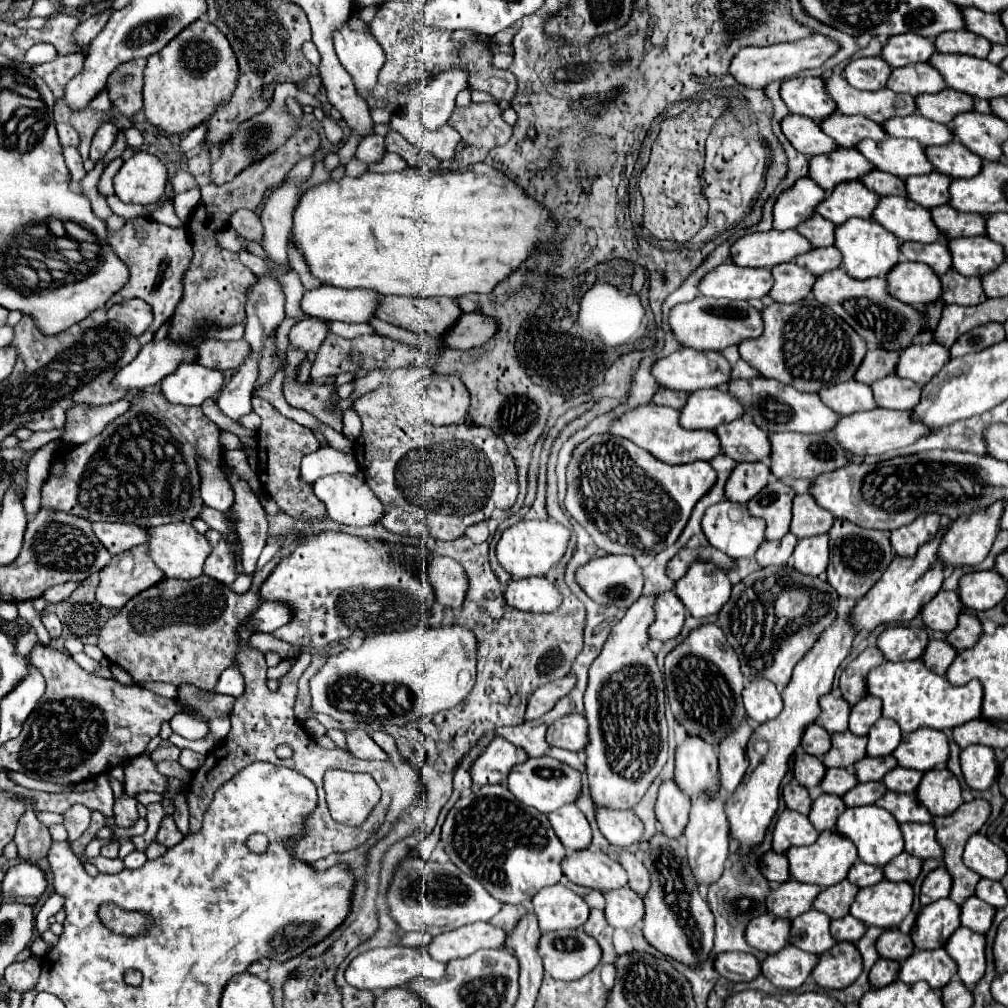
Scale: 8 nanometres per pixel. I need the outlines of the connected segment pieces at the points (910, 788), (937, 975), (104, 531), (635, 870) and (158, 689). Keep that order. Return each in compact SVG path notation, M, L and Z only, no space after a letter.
M895 767L883 777L883 783L889 791L895 791L895 793L915 793L921 777L923 777L921 771Z
M917 949L901 965L899 981L907 985L927 981L931 989L941 989L953 979L955 971L957 971L955 963L951 963L951 957L947 957L945 949L933 949L933 951Z
M93 523L93 533L105 545L111 555L123 553L135 545L147 543L147 531L137 525L121 525L121 523Z
M625 849L619 851L619 865L627 871L629 875L629 887L639 893L641 897L645 897L647 889L649 889L649 871L645 869L645 865L637 859L635 853L629 853Z
M145 683L141 685L143 689L149 689L157 695L163 695L163 697L169 697L169 699L177 699L177 687L175 685L169 685L169 683Z

